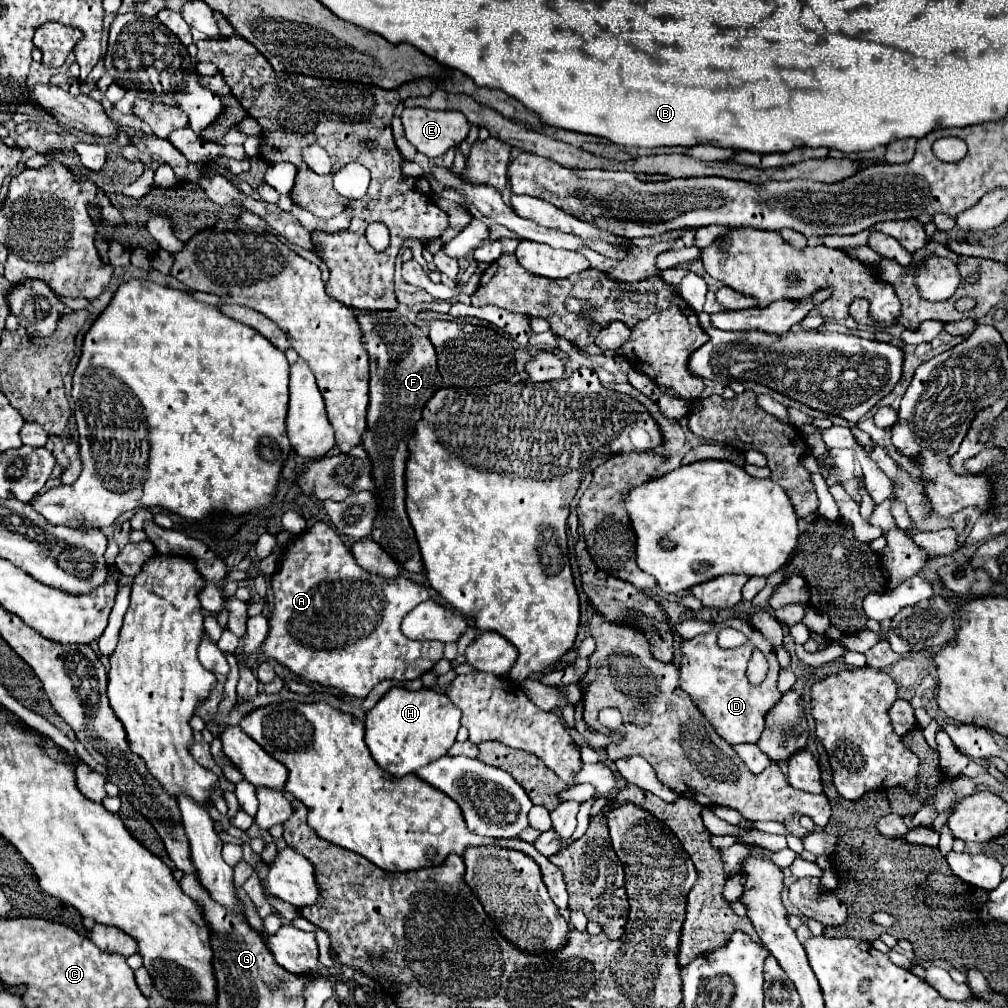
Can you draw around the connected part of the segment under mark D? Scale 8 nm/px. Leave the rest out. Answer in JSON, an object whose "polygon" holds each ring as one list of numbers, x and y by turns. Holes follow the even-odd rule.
{"polygon":[[729,618,729,626,735,628,735,630,739,630,739,632,743,632,749,638,749,644,745,644,741,648,733,648,733,650,723,650,723,648,717,646,717,630,711,630,707,634,699,634,693,640,683,640,683,644,681,644,681,648,683,648,681,650,681,688,697,702,697,706,701,708,701,712,705,714,705,718,709,718,709,722,713,724,715,732,721,738,725,738,729,744,739,744,739,742,753,742,755,744,755,742,759,742,761,732,765,728,765,716,767,716,767,712,781,700,781,692,777,690,777,674,779,674,781,666,779,666,779,662,775,658,773,646,761,636,759,630,755,630,751,624,747,624,741,618],[753,648,759,648,765,654,767,662,769,662,767,678,759,686,749,684,747,674,745,674,747,662,749,662,749,658,753,654]]}

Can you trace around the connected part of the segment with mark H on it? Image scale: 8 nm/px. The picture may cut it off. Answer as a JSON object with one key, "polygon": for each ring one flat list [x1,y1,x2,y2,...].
{"polygon":[[391,688,369,712,365,718,365,742,371,750,371,756,375,758,375,762,387,770,389,774,401,778,405,774,413,774,415,770,419,770,421,766,441,758,447,754,447,750,453,746,457,730,459,730,459,718,461,718,461,710,445,696,439,694,435,690,429,688,421,688,421,690,407,690,407,688]]}

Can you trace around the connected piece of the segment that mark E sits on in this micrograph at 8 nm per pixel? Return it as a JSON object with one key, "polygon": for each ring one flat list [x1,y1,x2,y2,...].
{"polygon":[[405,108,401,114,405,138,425,156,441,156,447,148,457,146,469,132,467,118,457,110]]}

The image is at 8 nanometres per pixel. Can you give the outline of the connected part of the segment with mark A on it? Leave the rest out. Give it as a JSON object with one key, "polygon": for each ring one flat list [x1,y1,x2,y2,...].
{"polygon":[[315,522,309,530,291,538,283,548,279,570,271,578,275,590,275,610,269,618,269,634,261,646,267,660,275,660,303,680,339,688,355,698,367,698,381,680,413,680,433,668,443,658,441,642,417,642,401,634,399,624,405,612,429,598,429,590,409,578,383,578,363,570,353,552,345,546,335,528]]}

